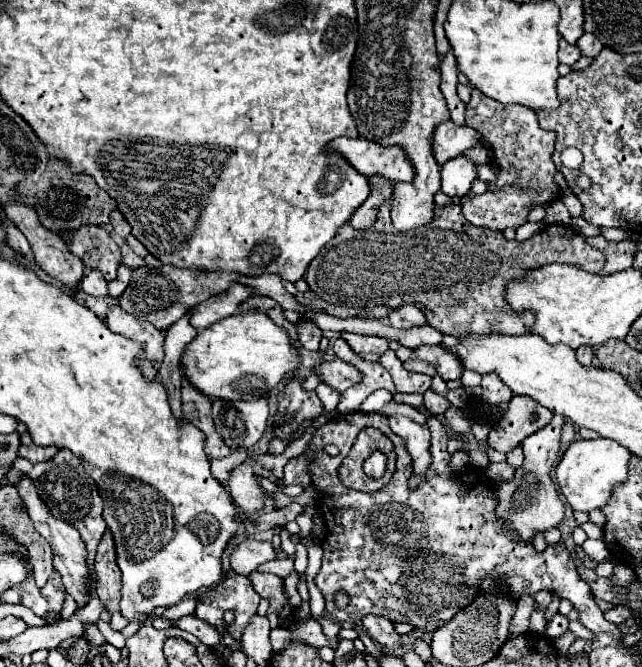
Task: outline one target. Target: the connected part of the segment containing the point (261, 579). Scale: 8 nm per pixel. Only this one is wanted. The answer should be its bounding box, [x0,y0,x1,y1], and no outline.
[248,571,286,613]

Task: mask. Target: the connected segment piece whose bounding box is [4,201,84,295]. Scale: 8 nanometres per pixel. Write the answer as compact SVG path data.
M10 203L10 205L6 205L4 207L4 215L6 215L6 219L10 219L10 221L14 221L14 225L18 225L18 229L24 233L24 237L30 241L30 245L32 245L32 251L34 251L34 261L36 261L36 265L46 273L46 275L50 275L52 279L56 279L56 281L60 281L62 285L66 285L70 291L72 291L72 295L76 295L76 291L78 291L78 285L80 285L80 281L82 281L82 277L84 277L84 267L78 267L78 257L74 257L70 251L68 251L68 247L66 247L66 243L62 241L62 237L58 235L58 233L52 233L52 231L48 231L48 229L44 229L42 225L40 225L40 221L38 221L38 215L30 209L30 207L26 207L26 205L22 205L22 203Z

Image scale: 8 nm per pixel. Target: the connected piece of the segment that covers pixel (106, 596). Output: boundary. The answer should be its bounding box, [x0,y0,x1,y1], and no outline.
[94,531,128,631]

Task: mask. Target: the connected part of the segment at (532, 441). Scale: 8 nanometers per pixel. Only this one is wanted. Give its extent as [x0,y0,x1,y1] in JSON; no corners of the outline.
[496,415,564,541]

